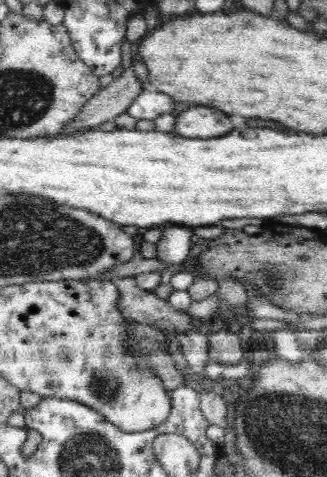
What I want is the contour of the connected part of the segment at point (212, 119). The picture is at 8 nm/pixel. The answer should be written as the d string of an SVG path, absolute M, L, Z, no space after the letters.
M188 106L176 118L173 135L185 138L212 139L233 132L235 126L225 112L213 108L192 108Z

